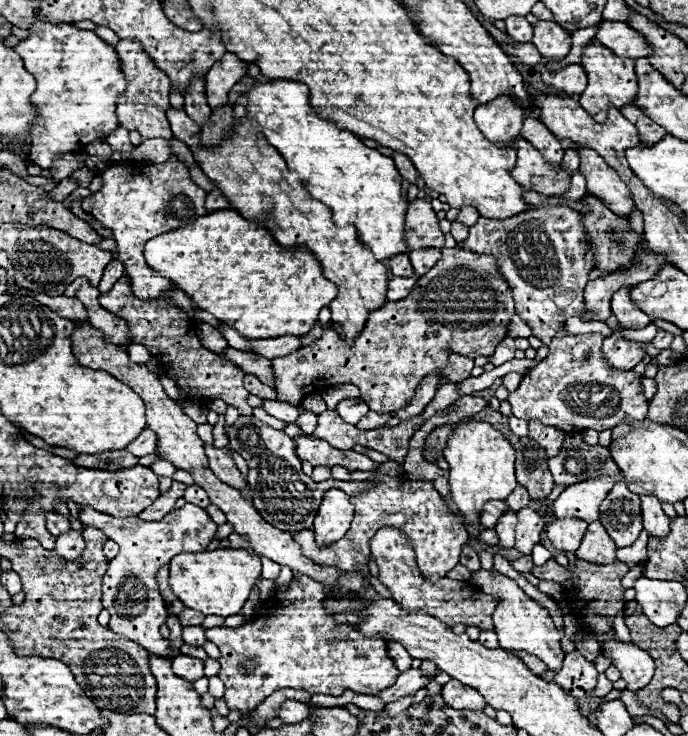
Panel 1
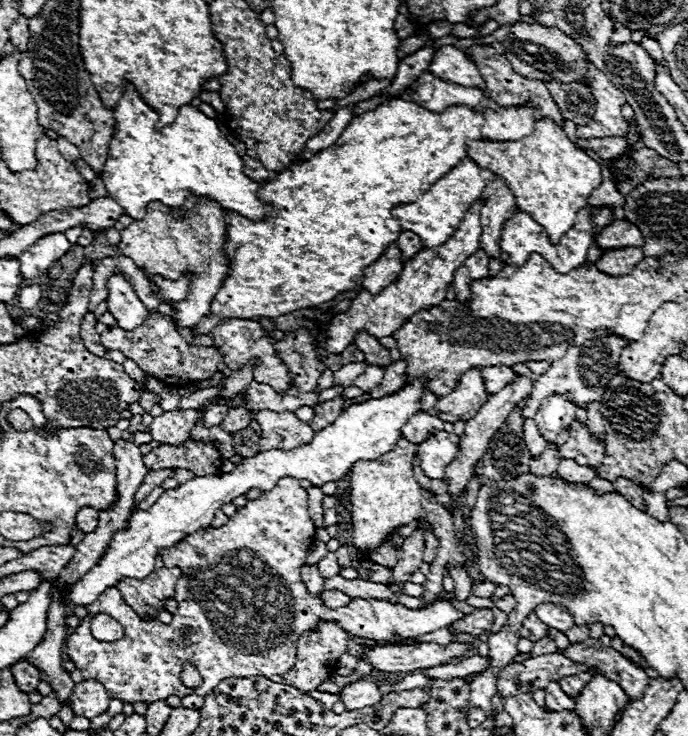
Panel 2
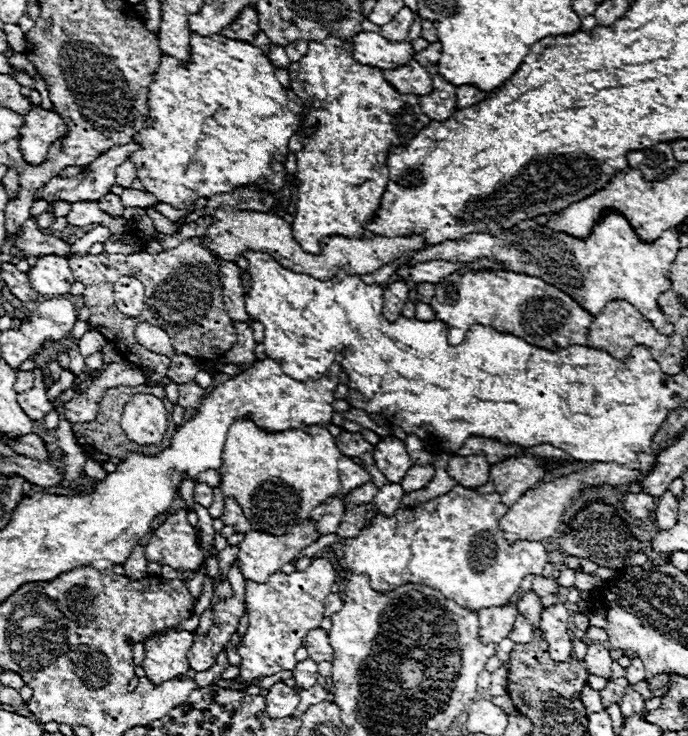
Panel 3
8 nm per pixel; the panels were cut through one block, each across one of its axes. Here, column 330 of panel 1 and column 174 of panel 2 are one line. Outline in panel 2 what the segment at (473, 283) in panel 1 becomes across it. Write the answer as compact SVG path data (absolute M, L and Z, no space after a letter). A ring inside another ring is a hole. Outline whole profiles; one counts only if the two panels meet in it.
M150 312L142 326L134 330L124 330L120 326L108 328L100 336L104 348L108 350L120 350L126 358L134 360L144 372L158 378L166 386L188 386L198 380L210 378L214 372L218 372L220 354L212 346L190 346L176 330L174 322L164 314Z

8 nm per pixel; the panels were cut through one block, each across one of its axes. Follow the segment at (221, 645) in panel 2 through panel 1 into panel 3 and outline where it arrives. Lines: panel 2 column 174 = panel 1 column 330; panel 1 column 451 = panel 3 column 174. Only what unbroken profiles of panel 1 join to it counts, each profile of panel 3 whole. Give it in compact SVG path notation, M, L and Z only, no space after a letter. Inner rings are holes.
M178 508L166 518L162 526L152 532L152 538L144 546L148 562L170 566L178 572L194 572L202 564L202 550L196 542L196 528L188 524L188 510Z

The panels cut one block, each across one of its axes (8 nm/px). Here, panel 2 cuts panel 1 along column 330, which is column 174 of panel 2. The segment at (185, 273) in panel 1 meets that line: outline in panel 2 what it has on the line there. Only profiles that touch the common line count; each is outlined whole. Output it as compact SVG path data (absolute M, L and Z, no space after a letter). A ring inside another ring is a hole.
M156 276L156 278L154 278L154 284L156 284L156 294L158 294L158 298L180 302L180 300L184 300L186 294L188 294L188 284L190 284L190 280L188 280L186 276L182 276L180 280L172 282L172 280L164 280L164 278Z

